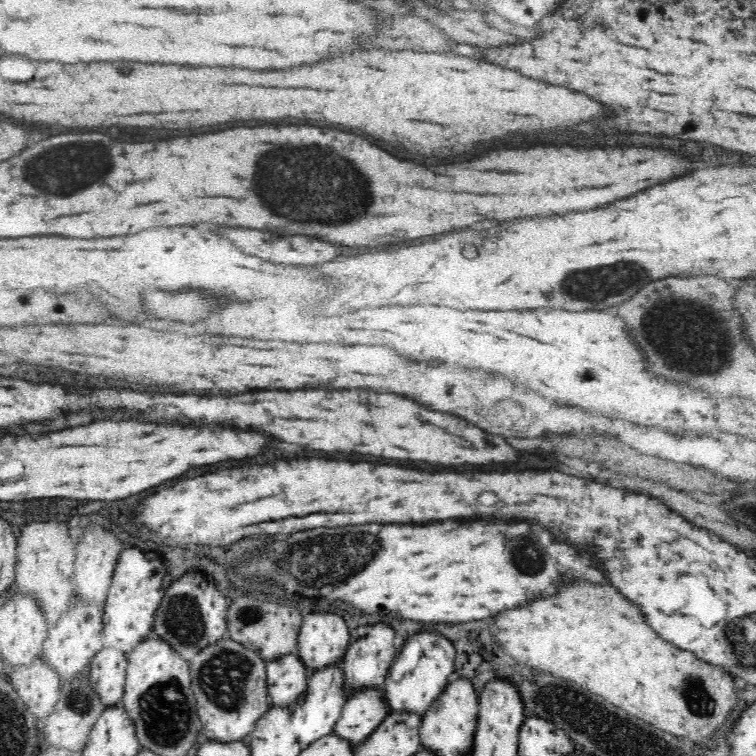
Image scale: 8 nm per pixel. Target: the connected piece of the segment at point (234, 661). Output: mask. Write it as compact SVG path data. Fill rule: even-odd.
M226 637L216 646L205 648L192 662L192 688L204 740L219 745L247 742L269 709L266 696L266 664L256 652Z

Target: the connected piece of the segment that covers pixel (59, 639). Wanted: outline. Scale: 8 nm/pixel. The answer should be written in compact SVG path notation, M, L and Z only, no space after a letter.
M76 599L74 608L58 622L58 626L48 630L49 635L43 646L46 665L54 669L56 676L82 676L88 672L95 654L105 647L101 641L102 625L103 609Z

